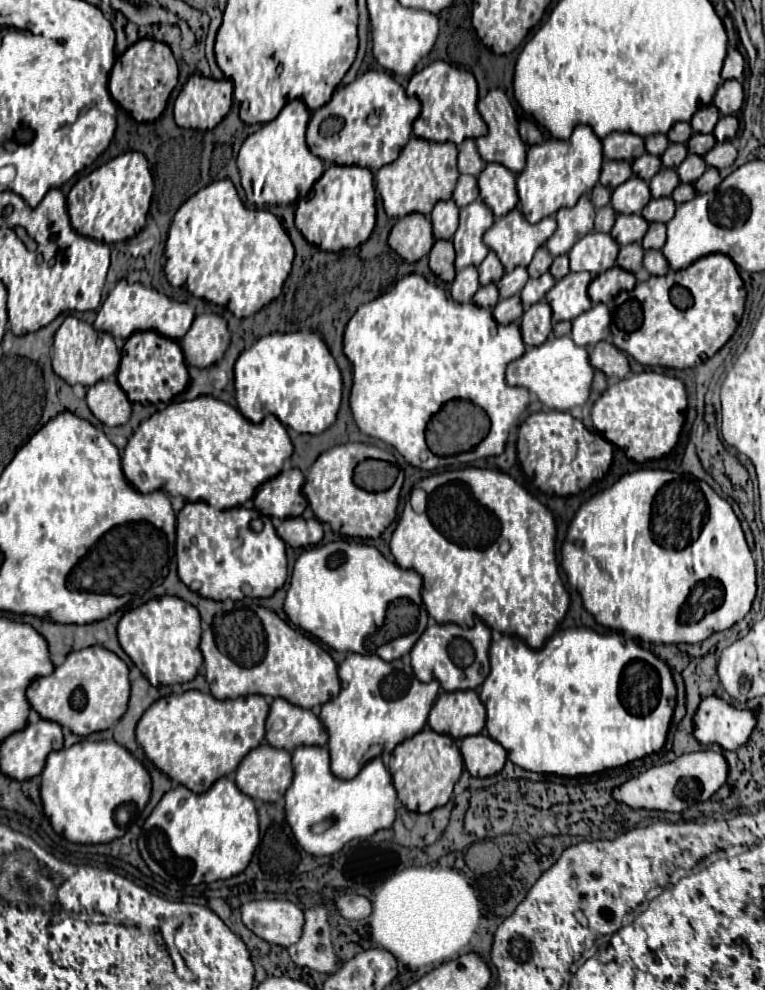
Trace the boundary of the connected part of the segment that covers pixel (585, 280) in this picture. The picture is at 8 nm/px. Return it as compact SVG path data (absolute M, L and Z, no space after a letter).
M570 272L556 282L556 286L546 294L554 322L574 320L592 306L592 300L588 298L590 282L592 276L588 272Z

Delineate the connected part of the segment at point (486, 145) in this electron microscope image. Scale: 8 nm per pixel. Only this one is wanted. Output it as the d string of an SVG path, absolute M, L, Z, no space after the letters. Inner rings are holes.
M494 88L486 94L486 98L479 99L477 109L480 110L480 116L484 118L484 122L488 124L488 134L476 138L480 156L484 158L484 162L498 162L506 166L508 170L512 170L514 174L520 174L526 166L526 146L518 134L518 120L516 120L516 112L510 100L506 98L502 90Z

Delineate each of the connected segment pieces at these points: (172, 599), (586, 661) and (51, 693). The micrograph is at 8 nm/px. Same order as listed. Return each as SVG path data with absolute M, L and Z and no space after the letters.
M162 596L130 610L118 622L118 640L122 650L132 658L140 672L148 678L152 686L172 686L190 682L204 658L198 648L200 644L200 614L190 604L178 596Z
M568 628L557 632L540 650L530 648L526 642L522 642L520 638L510 636L510 634L504 634L500 640L493 641L490 646L490 674L480 688L480 700L484 702L484 706L488 710L488 718L486 718L488 736L504 746L504 750L508 752L508 758L516 766L520 766L522 770L528 770L528 772L558 774L560 777L573 778L584 776L584 774L601 774L610 768L618 768L632 760L640 760L644 756L660 752L666 742L670 720L672 720L674 708L676 708L676 682L672 678L672 670L668 668L668 664L664 660L660 660L656 654L652 654L650 650L642 648L634 638L620 636L616 632L598 634L590 628Z
M102 646L70 652L64 664L60 664L50 676L36 678L26 690L26 698L40 718L66 726L80 736L114 726L126 712L128 696L130 680L126 662Z

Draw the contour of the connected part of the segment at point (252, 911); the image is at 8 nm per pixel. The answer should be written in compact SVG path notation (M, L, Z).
M254 900L240 906L242 924L268 944L292 946L302 934L304 916L286 900Z

